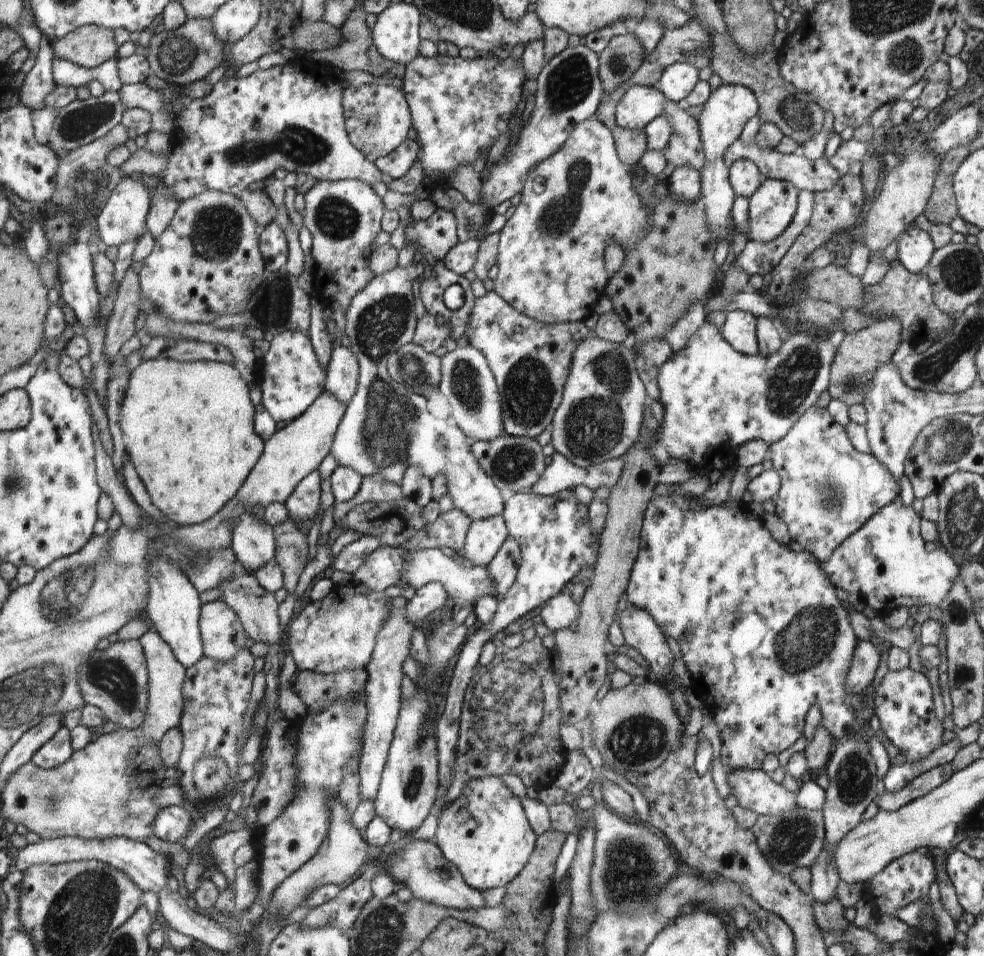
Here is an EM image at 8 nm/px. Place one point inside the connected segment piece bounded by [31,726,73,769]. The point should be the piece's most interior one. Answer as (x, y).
(56, 752)

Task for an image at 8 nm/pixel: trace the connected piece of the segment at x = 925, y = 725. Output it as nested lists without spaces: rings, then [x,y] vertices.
[[[909,667],[888,671],[877,688],[874,713],[886,738],[906,756],[909,763],[928,756],[942,744],[942,719],[937,692],[930,687],[924,672]]]

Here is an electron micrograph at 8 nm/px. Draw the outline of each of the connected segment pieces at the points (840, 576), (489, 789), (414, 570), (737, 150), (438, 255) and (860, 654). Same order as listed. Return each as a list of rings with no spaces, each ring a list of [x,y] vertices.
[[[900,496],[890,501],[884,508],[873,514],[859,529],[845,538],[831,557],[821,563],[821,569],[827,574],[829,581],[849,594],[863,596],[866,606],[878,616],[884,617],[898,606],[922,606],[924,604],[939,605],[948,594],[954,579],[959,576],[959,566],[948,554],[929,553],[924,549],[925,542],[921,537],[921,516],[912,506],[905,507]]]
[[[492,776],[472,779],[466,783],[455,801],[450,801],[444,806],[439,816],[435,837],[435,843],[442,849],[443,855],[459,868],[467,884],[481,892],[506,887],[511,880],[514,880],[530,862],[535,843],[538,842],[538,837],[524,812],[522,801],[505,786],[503,781]]]
[[[420,549],[408,553],[401,572],[402,585],[415,590],[428,583],[440,582],[447,595],[455,601],[457,608],[473,604],[481,596],[495,595],[495,582],[491,580],[486,567],[473,565],[466,568],[460,563],[459,558],[452,560],[438,549]]]
[[[740,139],[735,140],[730,147],[727,148],[723,161],[730,166],[735,160],[748,159],[754,162],[760,170],[760,174],[764,179],[778,179],[781,181],[791,180],[791,183],[799,190],[827,191],[836,184],[841,177],[840,169],[831,167],[824,157],[815,161],[805,161],[801,153],[782,154],[776,149],[760,148],[755,142],[752,144],[744,144]]]
[[[438,205],[426,220],[409,222],[405,229],[405,240],[408,243],[418,243],[422,253],[431,261],[442,261],[459,241],[455,214]]]
[[[858,639],[850,661],[850,668],[845,676],[846,692],[851,695],[860,695],[872,682],[879,662],[879,648],[870,641]]]

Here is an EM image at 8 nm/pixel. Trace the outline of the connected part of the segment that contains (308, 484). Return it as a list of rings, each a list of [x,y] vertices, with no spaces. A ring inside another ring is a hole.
[[[316,469],[306,476],[295,488],[294,494],[283,502],[286,505],[290,520],[297,523],[306,536],[309,532],[307,523],[313,522],[317,516],[318,508],[321,507],[320,482],[322,482],[322,478]]]

